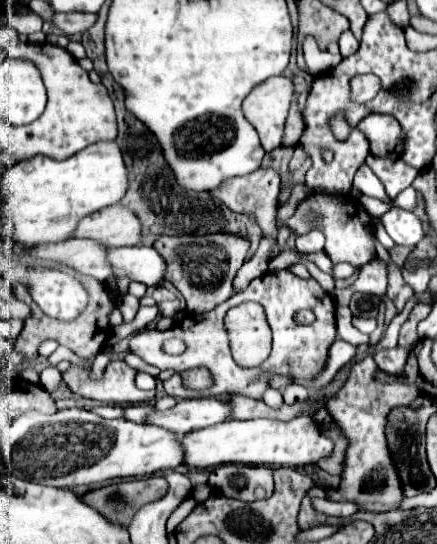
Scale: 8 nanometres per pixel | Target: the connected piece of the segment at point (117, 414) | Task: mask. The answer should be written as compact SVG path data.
M98 406L94 412L102 418L124 418L124 410L120 406Z

